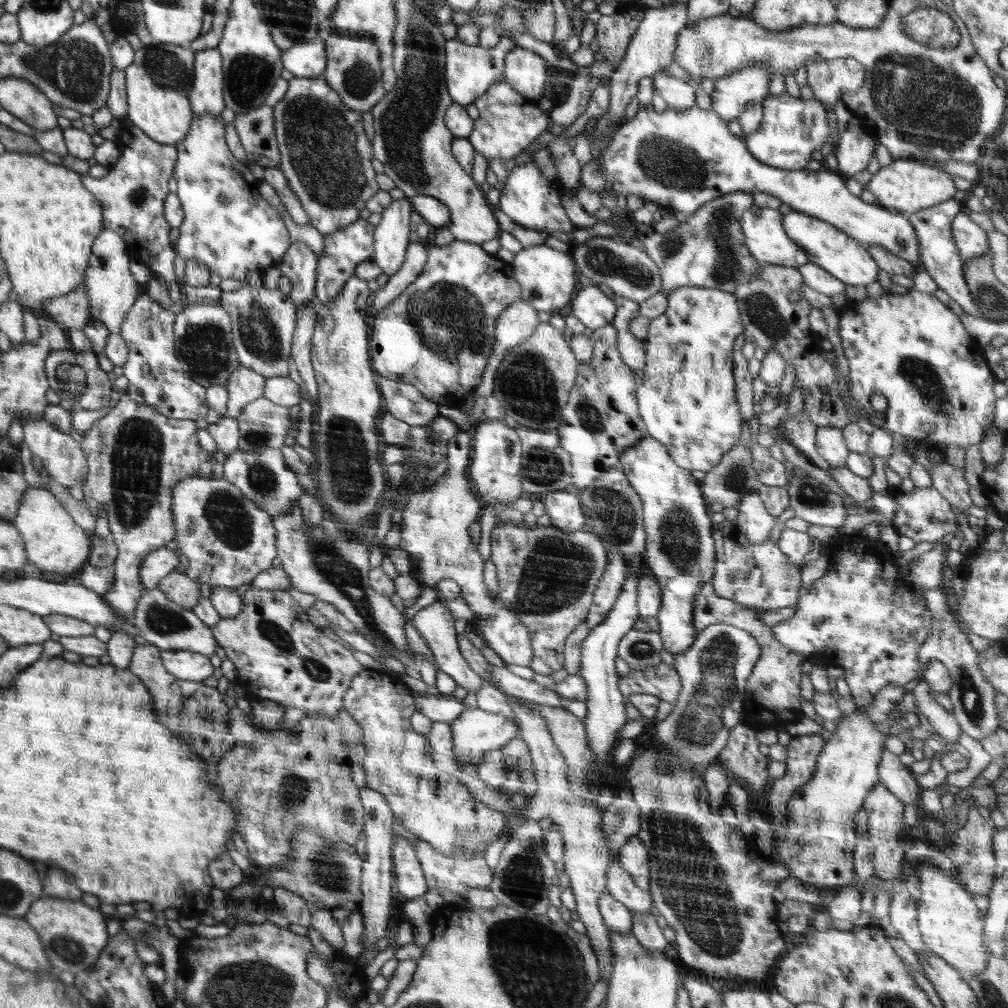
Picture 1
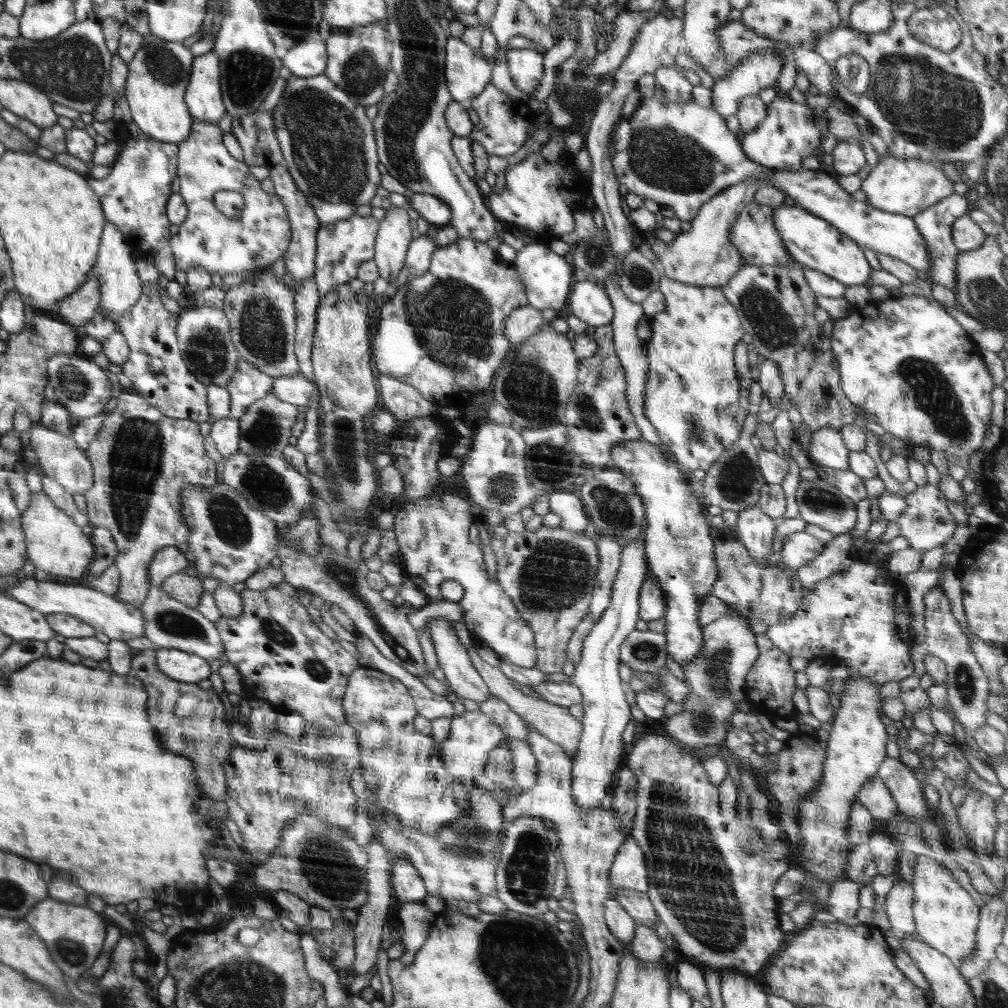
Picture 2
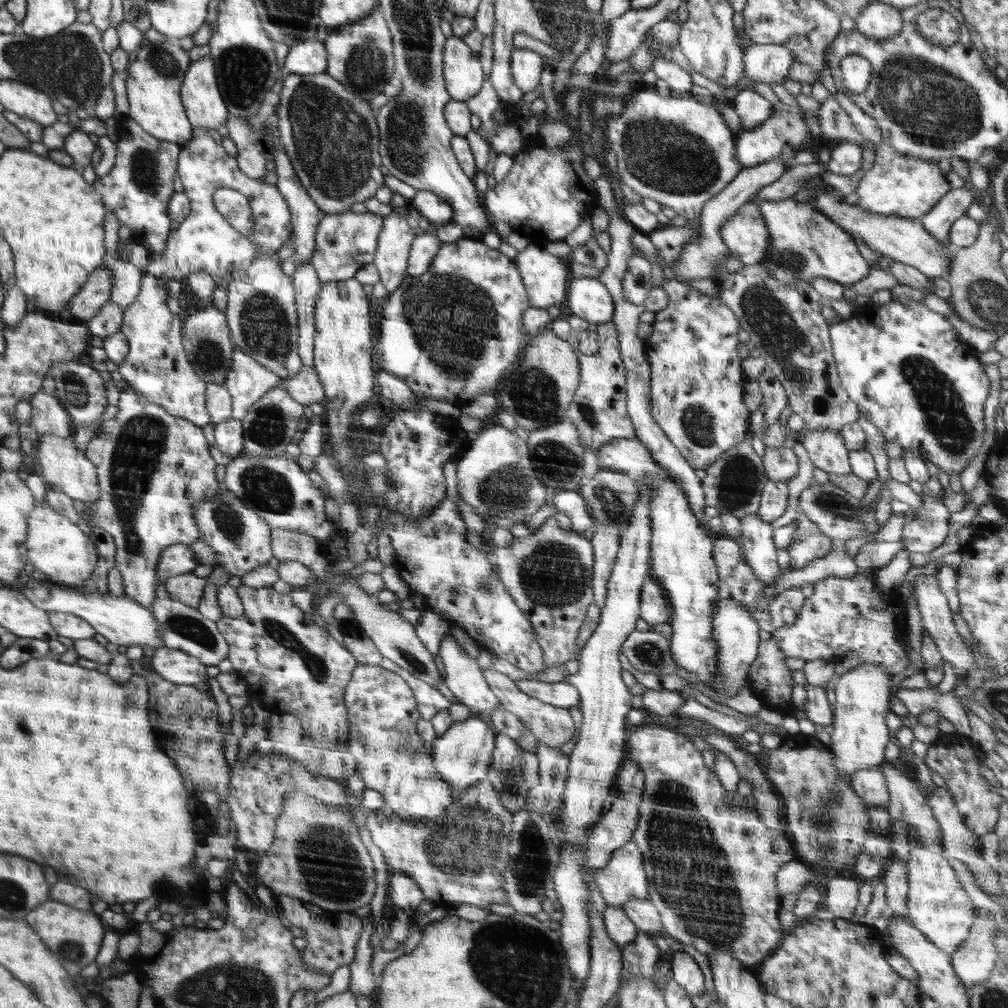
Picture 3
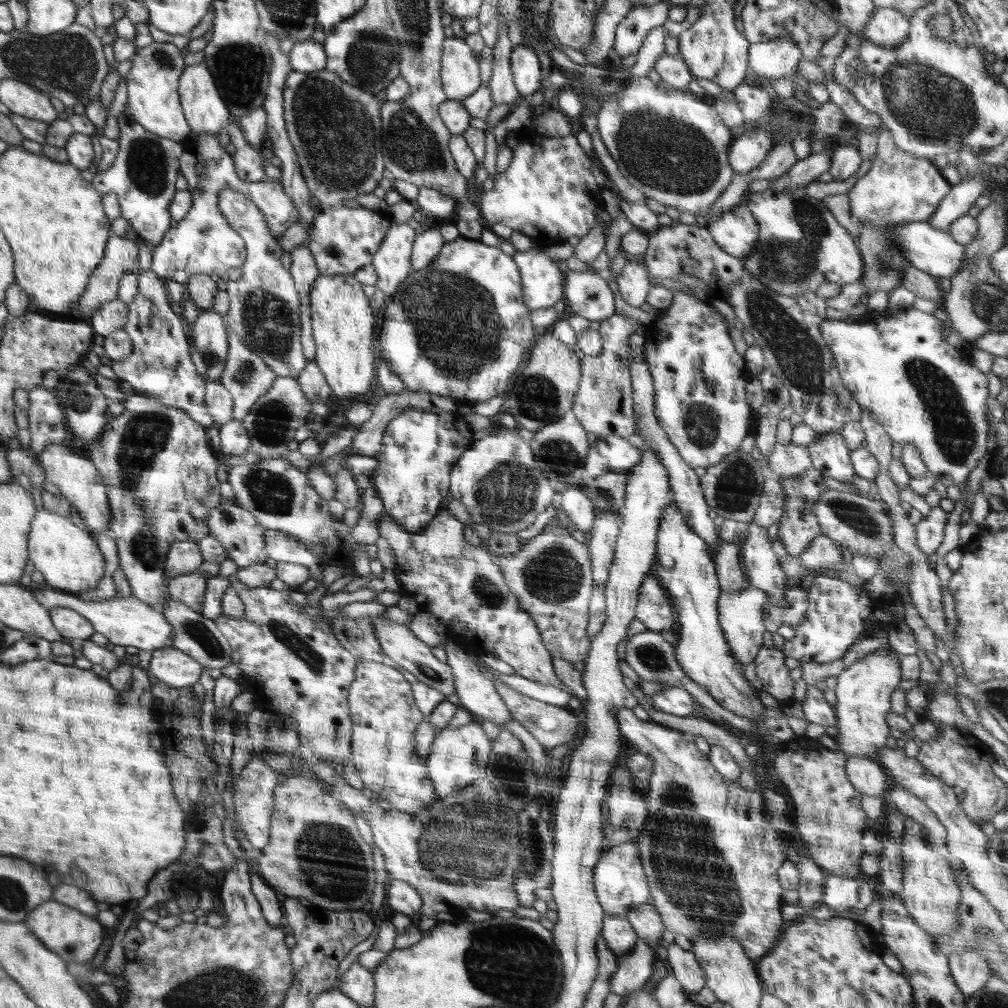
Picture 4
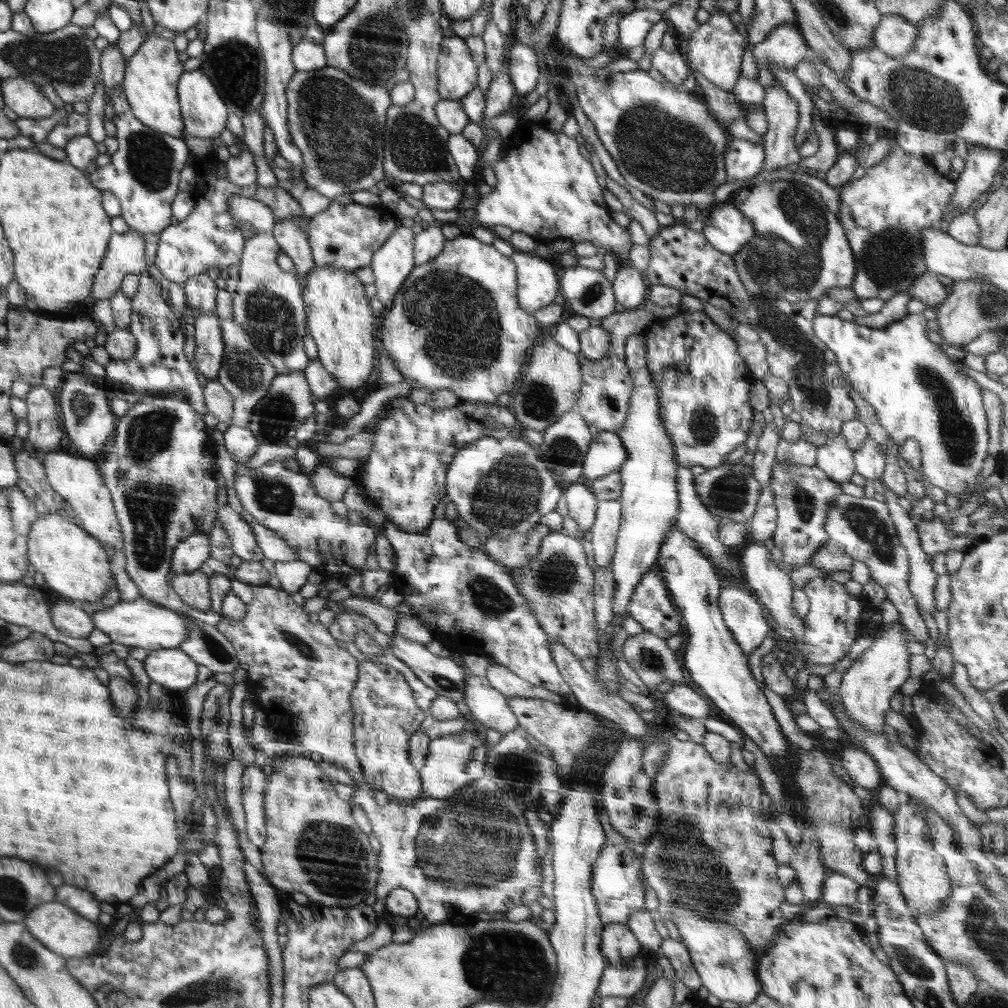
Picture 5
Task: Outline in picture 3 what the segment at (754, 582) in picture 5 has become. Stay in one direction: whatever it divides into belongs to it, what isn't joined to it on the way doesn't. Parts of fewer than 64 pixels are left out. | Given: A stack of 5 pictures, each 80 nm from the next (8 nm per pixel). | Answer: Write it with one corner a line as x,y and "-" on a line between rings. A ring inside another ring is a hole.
757,513
742,516
741,520
741,536
738,538
741,548
744,552
745,561
748,566
753,568
754,574
765,584
777,582
781,576
781,569
778,567
776,558
776,547
772,538
772,525
770,522
764,522

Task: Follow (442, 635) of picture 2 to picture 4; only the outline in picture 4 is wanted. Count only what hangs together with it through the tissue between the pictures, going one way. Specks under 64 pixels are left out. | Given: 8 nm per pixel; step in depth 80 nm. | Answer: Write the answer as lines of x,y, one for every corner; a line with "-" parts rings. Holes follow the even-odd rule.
450,642
443,644
443,647
447,654
446,664
450,665
454,675
456,694
461,702
460,706
469,711
474,719
479,721
490,720
490,722
500,726
500,724
511,720
510,711
495,689
495,684
487,674
482,673
482,670
479,669
474,659
465,652
464,648

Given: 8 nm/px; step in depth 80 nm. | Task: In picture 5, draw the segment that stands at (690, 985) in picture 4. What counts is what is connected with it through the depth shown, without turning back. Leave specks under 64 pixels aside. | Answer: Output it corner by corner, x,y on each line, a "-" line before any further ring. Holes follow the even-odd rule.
671,937
663,939
660,954
668,959
672,968
674,968
674,972
677,974
676,978
682,981
688,988
696,992
703,985
700,976
694,969
690,953
680,941

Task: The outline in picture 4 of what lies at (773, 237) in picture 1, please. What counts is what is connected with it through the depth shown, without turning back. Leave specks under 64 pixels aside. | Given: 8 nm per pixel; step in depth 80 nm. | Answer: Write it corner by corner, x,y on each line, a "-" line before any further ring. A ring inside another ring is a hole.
745,204
723,212
706,227
716,246
741,260
754,252
759,239
759,224

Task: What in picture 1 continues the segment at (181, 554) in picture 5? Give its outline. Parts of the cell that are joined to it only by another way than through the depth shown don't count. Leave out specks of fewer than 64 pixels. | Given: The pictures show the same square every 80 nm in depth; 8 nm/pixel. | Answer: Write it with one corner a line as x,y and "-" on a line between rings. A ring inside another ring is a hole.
160,547
149,553
141,564
141,581
146,590
158,586
158,583
165,577
176,570
180,562
175,551
168,548

